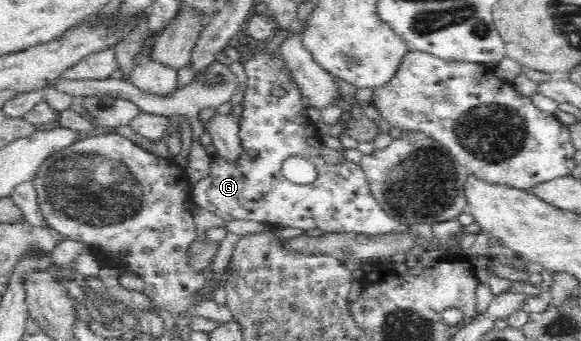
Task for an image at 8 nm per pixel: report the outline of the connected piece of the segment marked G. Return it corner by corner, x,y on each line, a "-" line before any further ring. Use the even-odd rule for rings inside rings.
266,53
251,55
244,64
247,72
247,89
244,94
244,111
240,118
239,134
243,146
240,164
228,164
224,158
214,156
210,163
210,174
199,182
192,191
194,204
214,212
224,221
242,219
266,222
269,227
282,224
286,227
301,228
304,231
320,228
326,233
356,233
374,236
386,232
411,230
406,225
396,223
392,217
376,202
369,182
360,163
344,160
339,164
328,164
320,150
322,135
318,124
312,122
301,102
301,92
286,70
281,56
267,57
-
288,157
300,157
315,164
317,179
312,184
299,185
288,180
281,171
283,162

